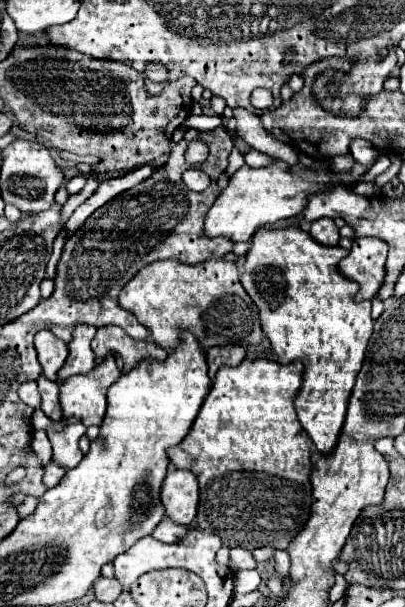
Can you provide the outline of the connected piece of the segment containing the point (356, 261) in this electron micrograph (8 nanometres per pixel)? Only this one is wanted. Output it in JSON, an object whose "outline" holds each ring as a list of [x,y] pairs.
{"outline":[[[375,237],[353,239],[349,257],[339,263],[343,275],[361,285],[357,301],[373,299],[385,281],[385,261],[387,261],[387,243]]]}

